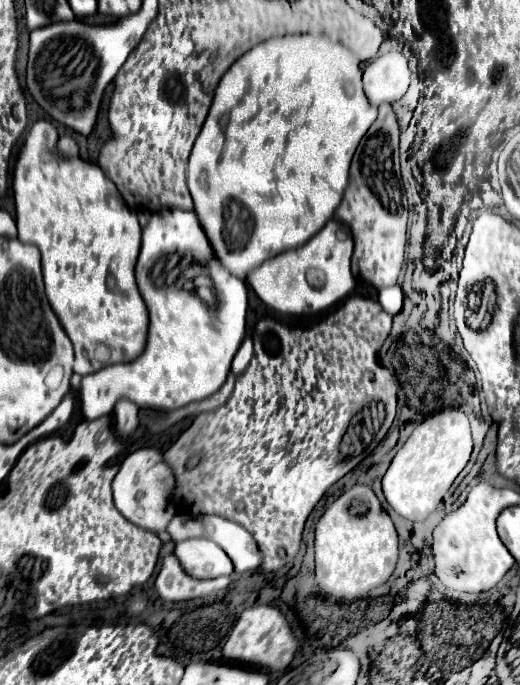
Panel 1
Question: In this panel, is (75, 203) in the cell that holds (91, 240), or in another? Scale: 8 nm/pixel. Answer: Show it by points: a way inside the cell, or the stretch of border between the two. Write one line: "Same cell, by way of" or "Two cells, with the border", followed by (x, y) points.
Same cell, by way of (79, 224)

